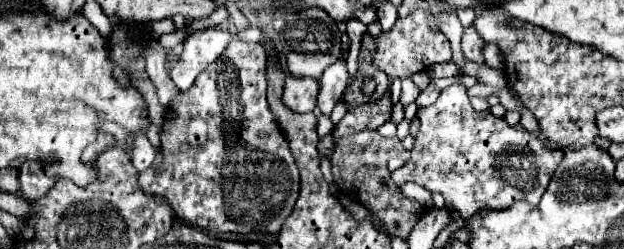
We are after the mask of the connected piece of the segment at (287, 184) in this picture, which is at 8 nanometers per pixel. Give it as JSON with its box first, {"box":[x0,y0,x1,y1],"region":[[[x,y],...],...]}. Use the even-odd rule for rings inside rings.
{"box":[139,39,299,233],"region":[[[233,39],[227,47],[225,53],[221,53],[221,57],[217,61],[213,61],[213,65],[209,65],[203,73],[197,75],[195,83],[187,89],[181,91],[173,103],[167,107],[165,113],[165,123],[161,127],[161,147],[163,147],[163,163],[159,167],[149,167],[143,173],[139,173],[139,185],[141,189],[145,189],[147,195],[161,195],[169,201],[169,205],[173,207],[173,211],[177,213],[177,217],[181,217],[183,221],[187,221],[189,225],[207,231],[207,233],[279,233],[281,225],[285,223],[285,219],[289,217],[289,213],[293,211],[293,205],[299,197],[299,169],[295,165],[293,155],[289,153],[289,143],[285,141],[283,133],[279,131],[273,113],[269,111],[267,105],[267,51],[261,43],[245,43],[241,39]]]}

